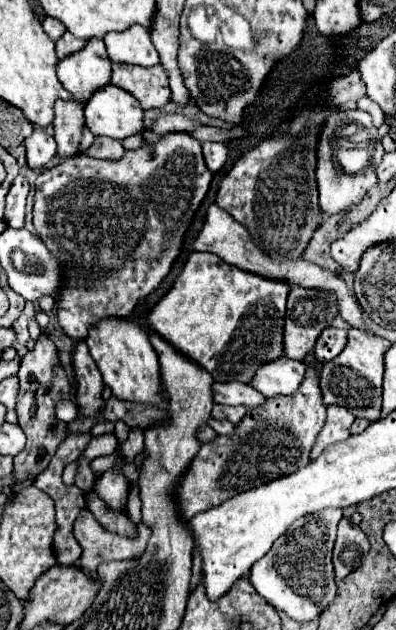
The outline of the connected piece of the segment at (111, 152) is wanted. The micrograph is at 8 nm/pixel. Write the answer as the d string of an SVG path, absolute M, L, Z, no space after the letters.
M97 136L91 148L87 148L83 154L89 158L105 158L105 160L117 160L125 152L123 140L113 140L113 138L103 138Z

